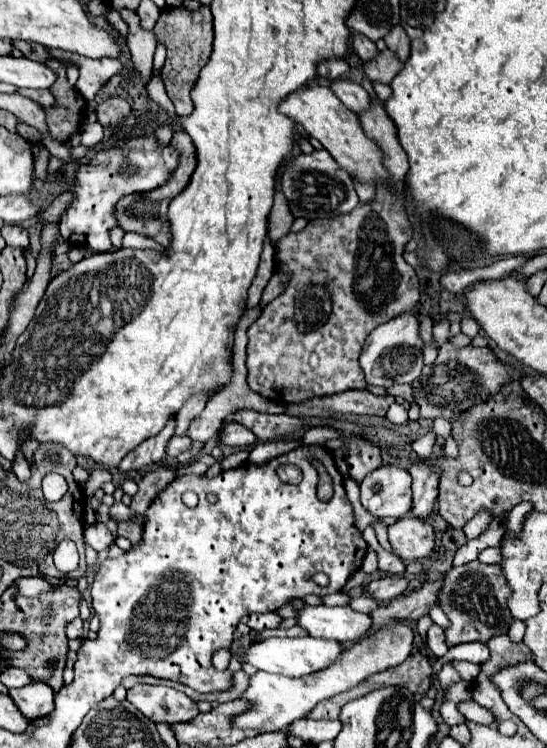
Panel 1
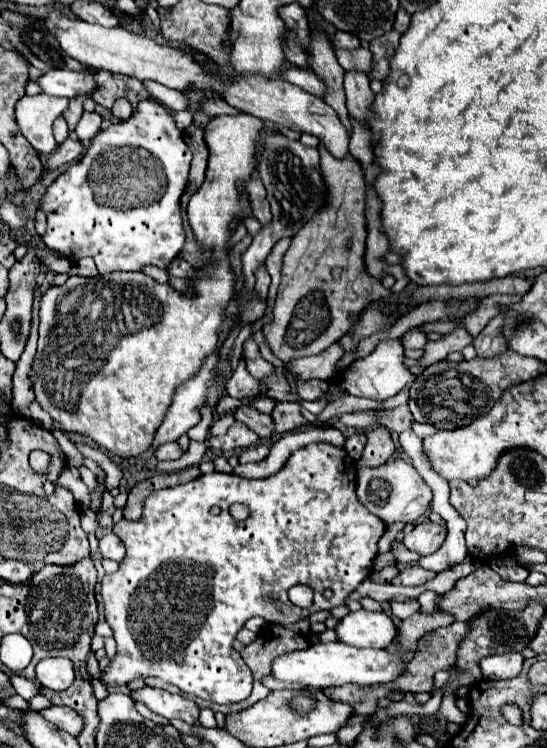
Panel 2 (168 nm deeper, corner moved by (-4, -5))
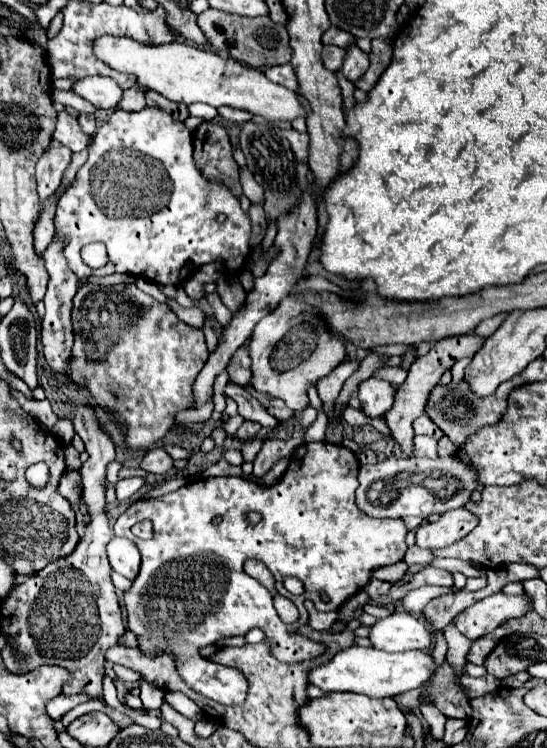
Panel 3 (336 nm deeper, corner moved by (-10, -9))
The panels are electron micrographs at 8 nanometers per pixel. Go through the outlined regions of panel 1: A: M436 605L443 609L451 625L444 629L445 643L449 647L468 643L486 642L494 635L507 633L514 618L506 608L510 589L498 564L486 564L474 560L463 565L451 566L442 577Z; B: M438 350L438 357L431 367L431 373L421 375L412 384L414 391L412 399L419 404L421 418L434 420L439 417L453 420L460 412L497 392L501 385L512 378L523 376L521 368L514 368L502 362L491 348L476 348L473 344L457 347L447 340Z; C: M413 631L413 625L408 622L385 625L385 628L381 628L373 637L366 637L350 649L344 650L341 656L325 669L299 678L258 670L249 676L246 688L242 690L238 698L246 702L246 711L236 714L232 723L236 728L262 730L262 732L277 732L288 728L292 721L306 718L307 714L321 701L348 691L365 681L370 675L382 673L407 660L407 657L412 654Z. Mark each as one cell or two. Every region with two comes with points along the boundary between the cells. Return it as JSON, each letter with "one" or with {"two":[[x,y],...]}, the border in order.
{"A":"one","B":"one","C":"one"}

